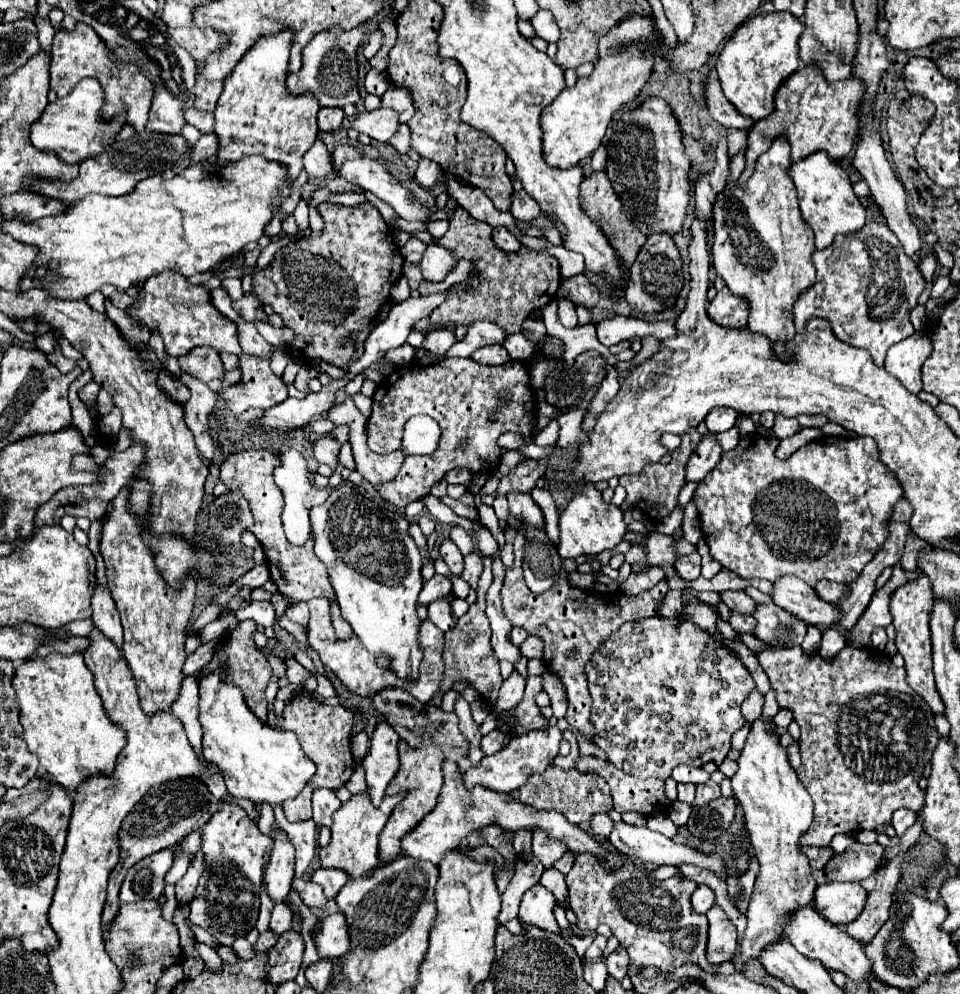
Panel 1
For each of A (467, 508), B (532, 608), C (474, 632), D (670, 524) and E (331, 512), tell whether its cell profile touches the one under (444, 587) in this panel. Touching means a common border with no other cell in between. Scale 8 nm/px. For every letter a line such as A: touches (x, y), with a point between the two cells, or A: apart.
A: apart
B: apart
C: apart
D: apart
E: touches (420, 592)

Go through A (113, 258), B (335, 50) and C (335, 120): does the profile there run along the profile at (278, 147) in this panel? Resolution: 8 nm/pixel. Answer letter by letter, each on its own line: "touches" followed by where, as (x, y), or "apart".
A: touches (262, 156)
B: touches (301, 93)
C: touches (317, 119)

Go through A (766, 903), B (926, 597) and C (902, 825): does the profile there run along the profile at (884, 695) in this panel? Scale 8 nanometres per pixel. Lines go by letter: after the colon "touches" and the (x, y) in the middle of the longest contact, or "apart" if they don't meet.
A: touches (812, 802)
B: touches (917, 692)
C: touches (904, 808)

